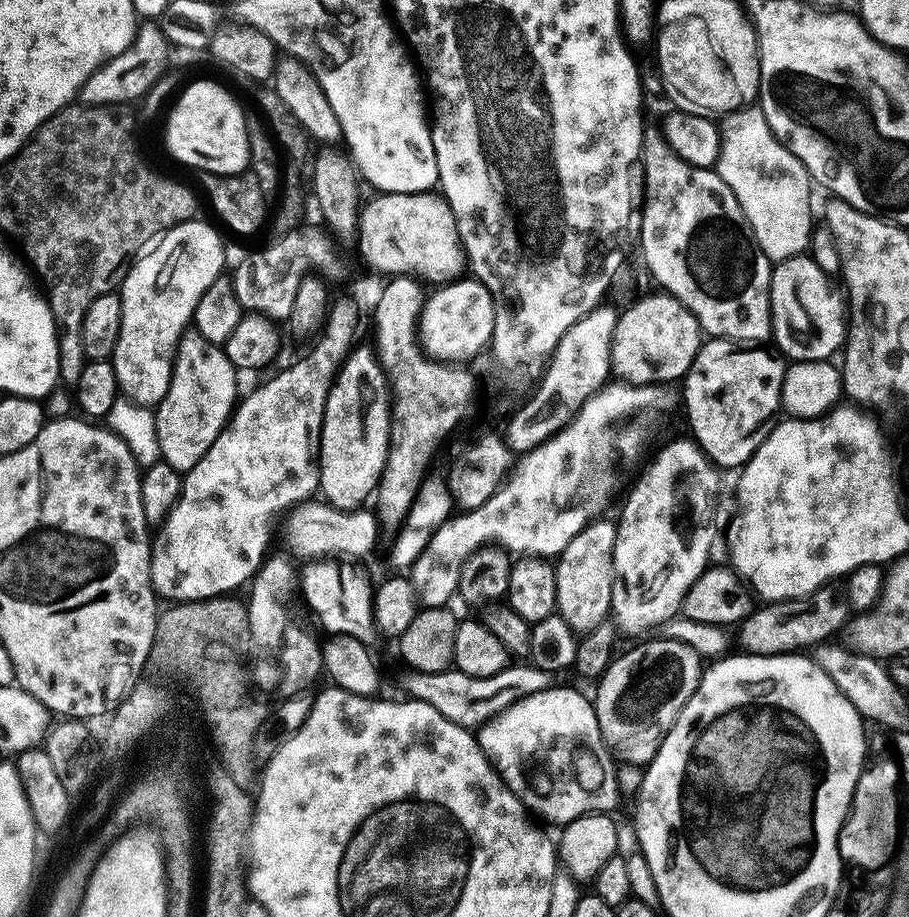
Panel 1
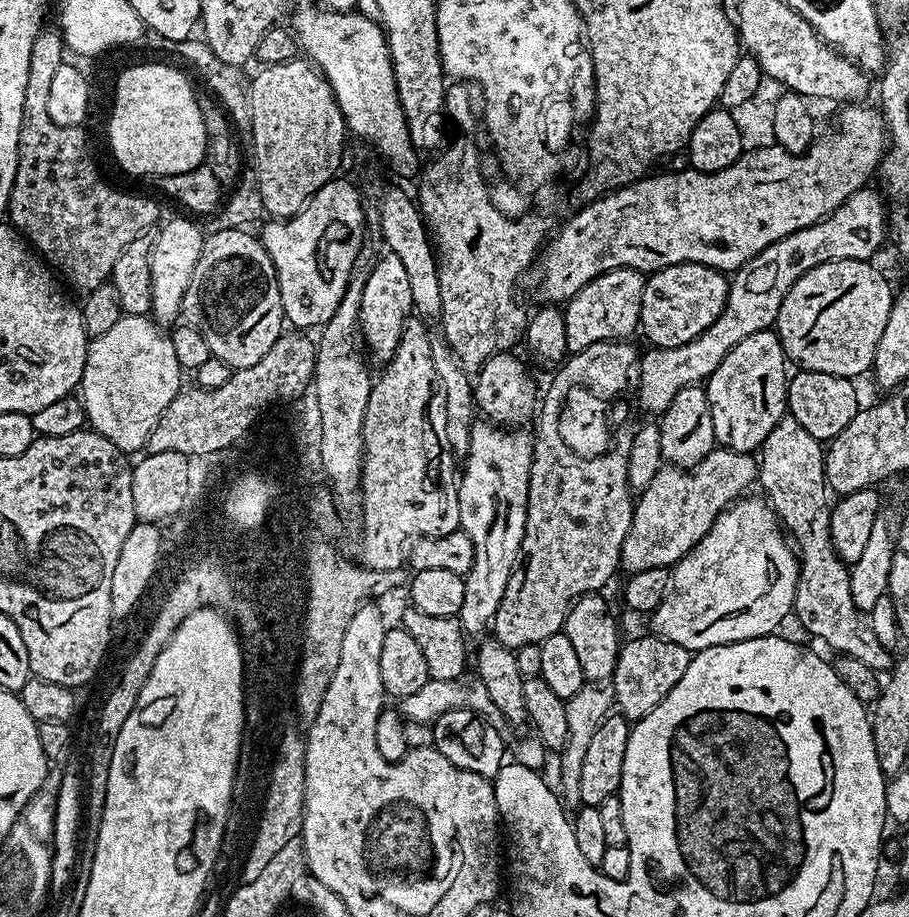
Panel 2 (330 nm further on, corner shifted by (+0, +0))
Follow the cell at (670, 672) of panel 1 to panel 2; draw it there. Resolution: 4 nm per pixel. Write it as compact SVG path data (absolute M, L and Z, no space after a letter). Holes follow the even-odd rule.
M655 634L640 636L623 645L618 654L616 669L610 682L615 691L615 707L619 715L635 722L654 711L661 702L678 686L682 674L686 674L690 653L674 642Z

